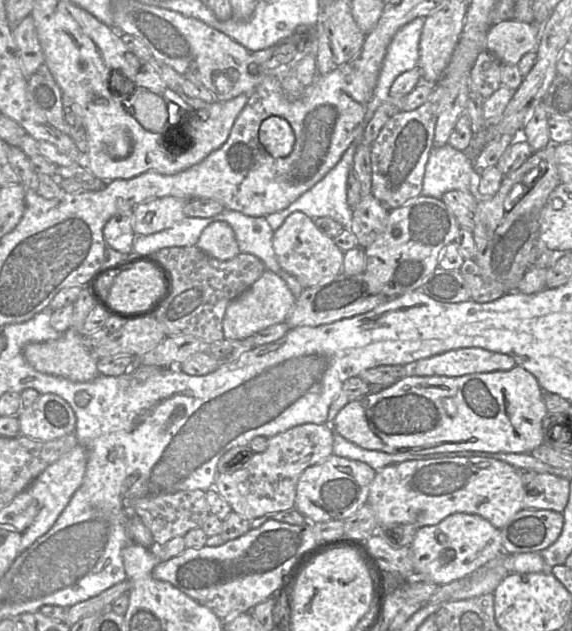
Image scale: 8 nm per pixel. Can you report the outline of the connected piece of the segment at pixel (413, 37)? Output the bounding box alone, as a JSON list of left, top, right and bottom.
[363,17,425,129]

